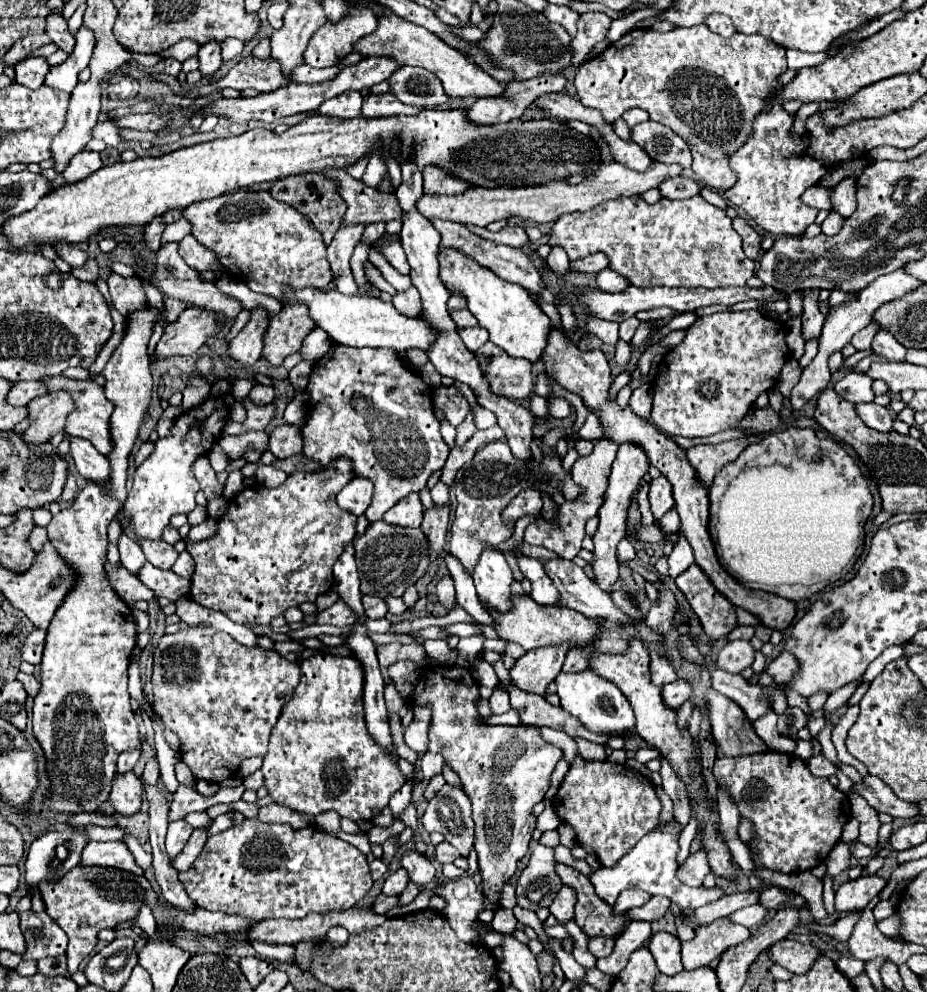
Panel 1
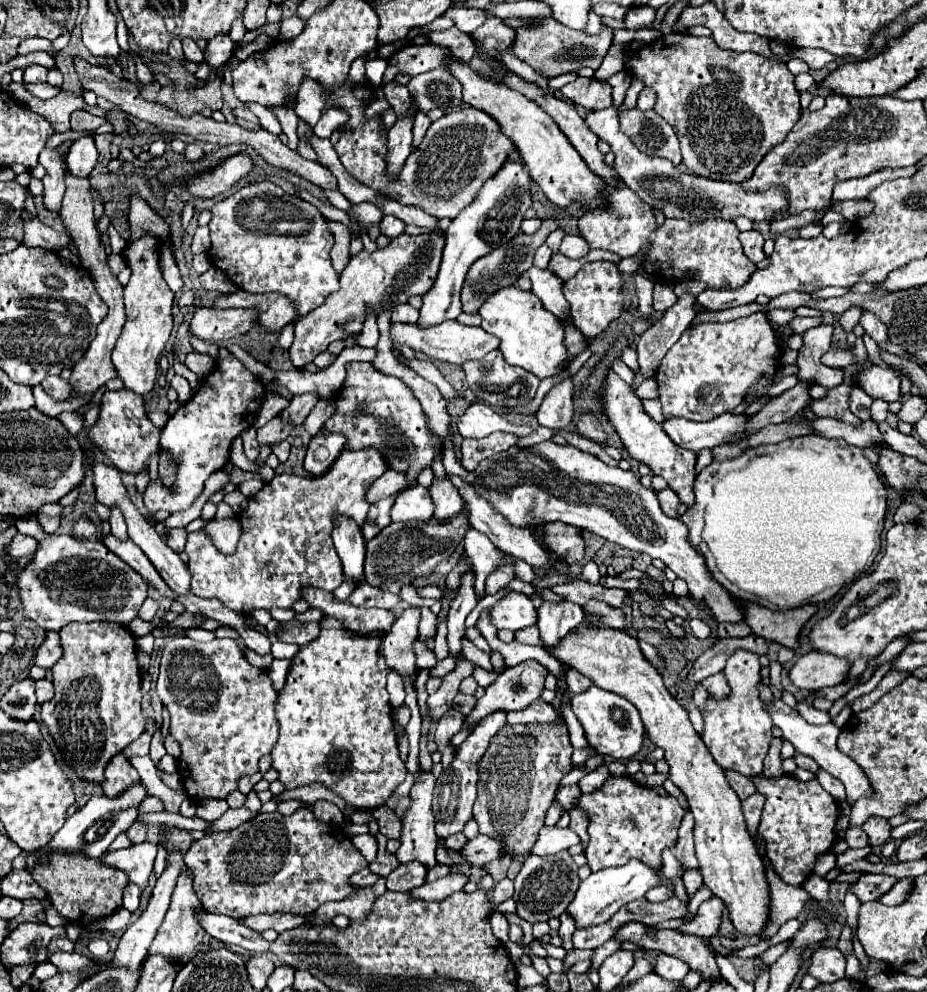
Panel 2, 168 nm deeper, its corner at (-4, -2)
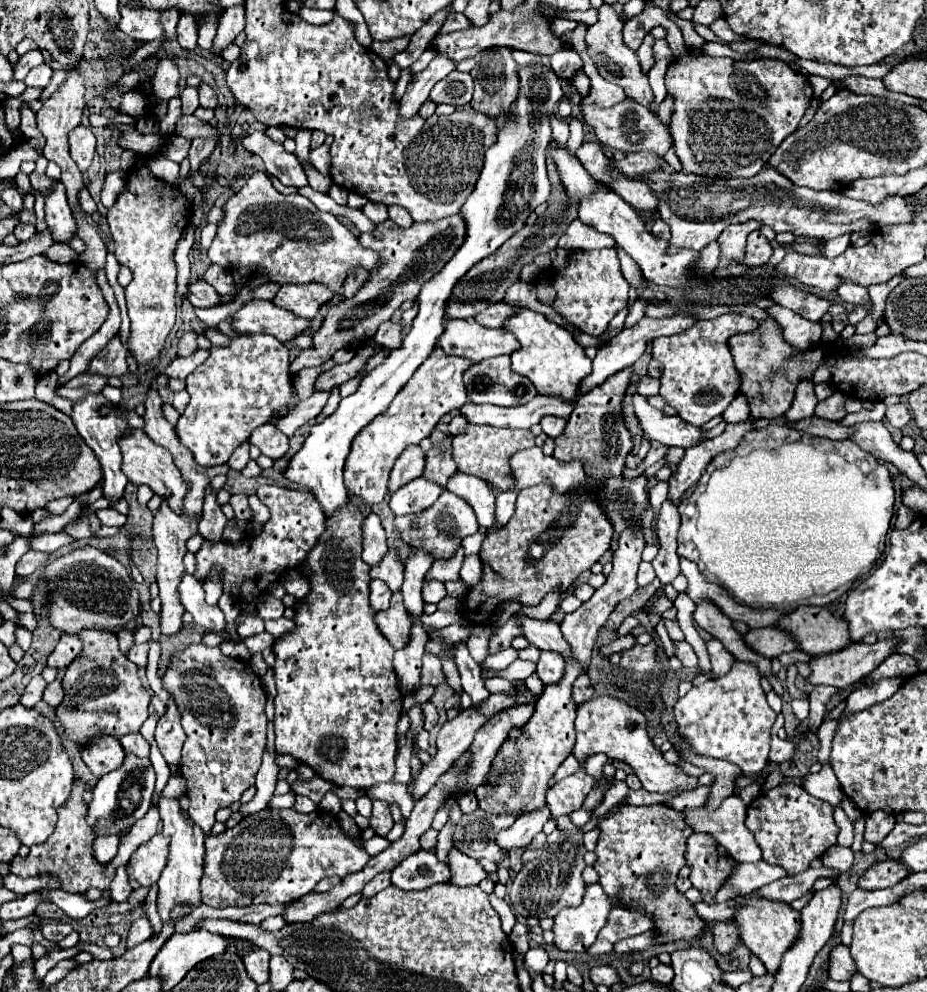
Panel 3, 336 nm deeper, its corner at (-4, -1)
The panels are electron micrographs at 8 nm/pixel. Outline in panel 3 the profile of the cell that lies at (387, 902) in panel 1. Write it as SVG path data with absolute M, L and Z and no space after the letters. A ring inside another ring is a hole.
M453 848L448 851L448 865L450 869L454 869L454 881L450 881L452 885L460 885L460 887L478 885L482 879L488 877L488 873L478 861L466 857L458 849Z

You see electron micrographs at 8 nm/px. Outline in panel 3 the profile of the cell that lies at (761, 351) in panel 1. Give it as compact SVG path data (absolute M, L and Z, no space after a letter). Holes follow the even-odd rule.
M724 313L712 321L696 321L682 333L652 341L652 357L664 365L660 395L676 409L678 417L694 427L700 427L712 417L718 417L730 405L738 393L740 379L728 349L728 337L734 333L748 333L750 329L756 329L756 325L758 323L748 315Z

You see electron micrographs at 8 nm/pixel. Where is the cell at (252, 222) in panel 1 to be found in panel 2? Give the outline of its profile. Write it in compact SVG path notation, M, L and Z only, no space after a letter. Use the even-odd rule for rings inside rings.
M254 182L242 188L240 192L234 192L228 198L216 202L210 212L212 212L212 220L208 226L210 226L212 246L208 250L208 256L214 262L214 266L226 272L226 276L238 288L252 294L278 292L290 298L290 302L294 304L300 316L314 310L314 306L320 306L326 294L338 290L336 270L332 268L330 262L330 246L334 244L334 240L326 226L326 218L320 214L316 206L304 202L298 196L284 192L274 182Z

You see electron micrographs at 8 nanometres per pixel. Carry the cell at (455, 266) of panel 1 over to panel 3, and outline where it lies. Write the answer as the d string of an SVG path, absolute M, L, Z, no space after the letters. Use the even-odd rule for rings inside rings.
M520 309L518 315L510 317L504 325L520 341L522 349L512 355L512 369L528 377L540 395L562 397L572 403L578 397L580 383L592 371L592 361L586 357L584 349L574 341L572 333L550 323L544 315L530 309Z

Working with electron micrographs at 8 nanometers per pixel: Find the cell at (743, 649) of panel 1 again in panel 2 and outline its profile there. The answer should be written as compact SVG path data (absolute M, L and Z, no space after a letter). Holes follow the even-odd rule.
M736 650L728 660L724 674L730 684L730 698L722 702L708 700L704 716L704 734L702 740L708 746L710 754L722 768L732 768L744 776L754 776L762 772L762 760L768 752L772 740L772 720L764 710L764 704L758 698L756 684L760 682L760 662L758 654L748 650Z

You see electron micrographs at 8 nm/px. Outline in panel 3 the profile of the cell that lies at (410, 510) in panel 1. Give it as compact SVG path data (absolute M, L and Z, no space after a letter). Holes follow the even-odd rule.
M418 477L416 481L408 481L396 493L392 493L390 507L394 515L408 515L428 509L444 489L438 483L428 481L426 477Z

